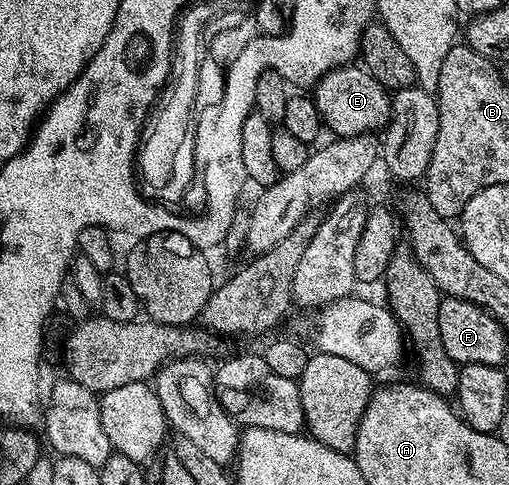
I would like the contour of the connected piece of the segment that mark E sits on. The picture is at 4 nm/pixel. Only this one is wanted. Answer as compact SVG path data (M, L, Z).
M345 64L328 71L312 88L312 99L323 125L332 129L336 138L383 131L392 115L389 91L360 64Z

